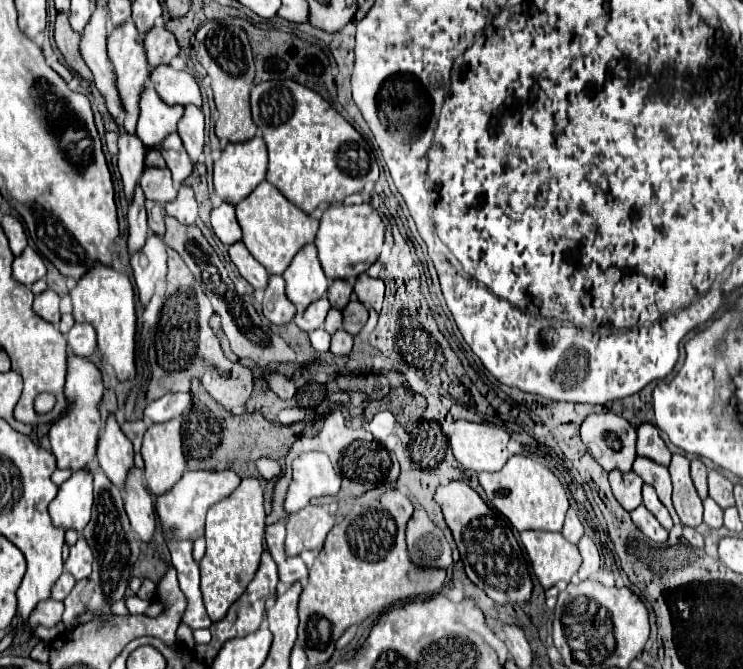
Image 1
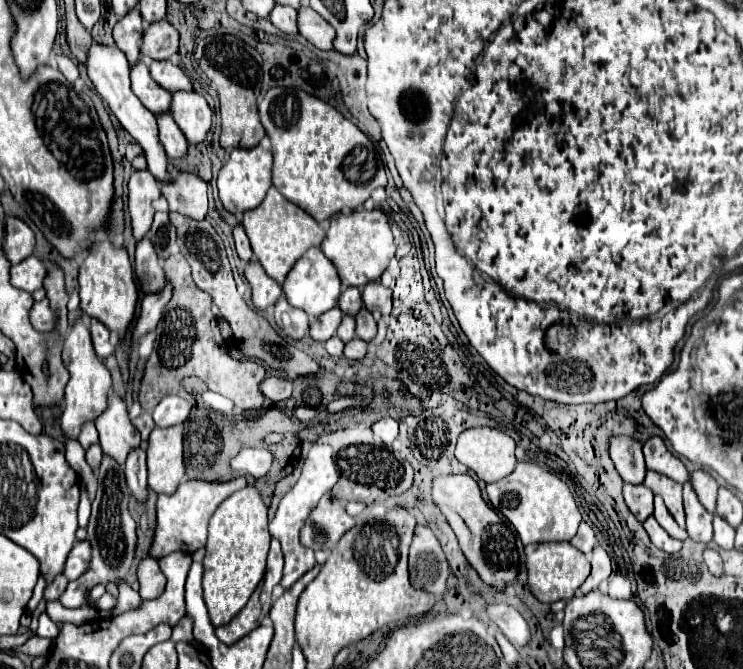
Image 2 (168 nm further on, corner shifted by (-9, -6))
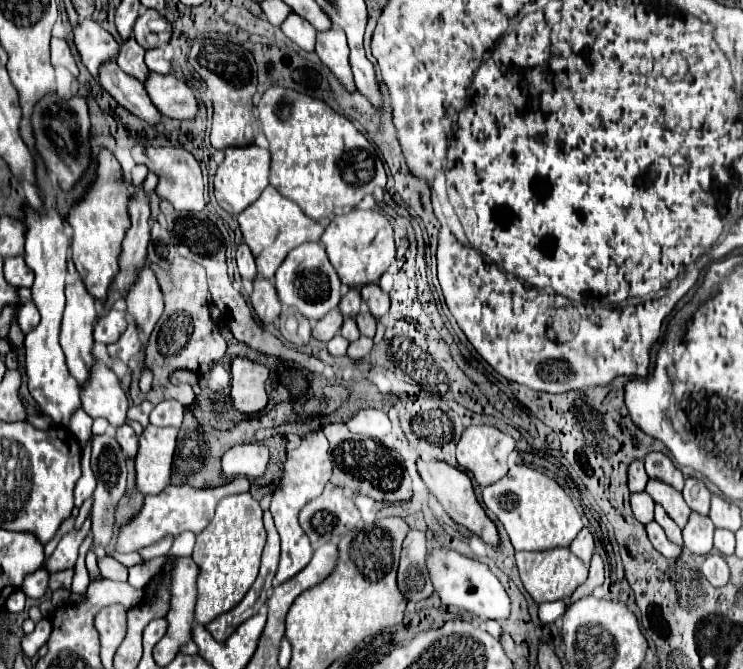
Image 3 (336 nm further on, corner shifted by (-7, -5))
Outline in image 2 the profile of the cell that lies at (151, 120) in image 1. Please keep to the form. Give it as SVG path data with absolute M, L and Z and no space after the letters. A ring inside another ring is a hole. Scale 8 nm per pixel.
M138 63L136 67L132 67L130 75L132 75L132 91L152 115L170 113L172 95L154 83L144 63Z

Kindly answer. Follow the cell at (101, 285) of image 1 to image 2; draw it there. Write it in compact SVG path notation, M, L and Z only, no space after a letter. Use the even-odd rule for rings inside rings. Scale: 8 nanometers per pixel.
M98 241L92 245L90 255L84 259L80 267L80 309L92 317L104 323L110 331L118 335L118 339L124 339L138 303L138 285L134 281L132 265L128 259L126 249L116 249L108 241Z

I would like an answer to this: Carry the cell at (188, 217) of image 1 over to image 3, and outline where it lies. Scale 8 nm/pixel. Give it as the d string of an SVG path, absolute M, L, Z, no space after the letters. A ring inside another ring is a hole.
M134 146L132 148L132 158L136 164L144 164L150 172L158 176L158 186L156 194L164 200L168 200L176 210L190 210L190 212L200 212L206 206L204 200L204 178L202 170L196 162L196 158L176 146L160 146L160 148L146 148L146 146Z

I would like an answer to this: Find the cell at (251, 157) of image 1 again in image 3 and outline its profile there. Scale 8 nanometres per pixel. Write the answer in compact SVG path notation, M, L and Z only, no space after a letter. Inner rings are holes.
M256 144L226 148L226 158L218 166L216 176L214 176L214 196L226 212L230 212L232 216L238 216L252 202L256 202L262 190L270 184L268 178L270 178L270 152L268 150L258 148Z

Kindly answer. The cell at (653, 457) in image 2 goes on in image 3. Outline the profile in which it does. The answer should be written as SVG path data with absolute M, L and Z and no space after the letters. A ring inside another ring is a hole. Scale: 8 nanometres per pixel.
M650 452L644 462L646 462L646 472L650 478L662 480L662 482L674 486L676 490L684 488L684 474L674 466L674 462L666 454Z

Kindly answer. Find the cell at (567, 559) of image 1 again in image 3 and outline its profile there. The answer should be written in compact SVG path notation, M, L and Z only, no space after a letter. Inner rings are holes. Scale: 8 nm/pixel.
M554 548L548 552L516 552L516 566L520 570L520 578L528 594L534 598L536 604L552 602L552 600L564 600L570 598L572 592L586 582L588 578L588 566L580 562L568 548Z

